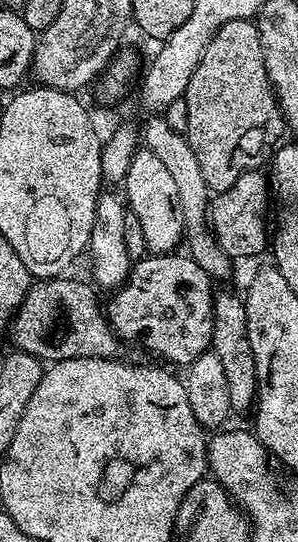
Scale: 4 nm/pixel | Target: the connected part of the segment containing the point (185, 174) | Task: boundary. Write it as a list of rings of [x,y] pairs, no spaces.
[[[151,116],[144,130],[141,130],[141,138],[146,149],[151,150],[155,156],[160,157],[160,161],[165,163],[165,168],[172,173],[173,180],[176,181],[178,204],[183,213],[183,223],[189,244],[189,256],[194,259],[212,279],[227,277],[231,272],[233,260],[217,244],[213,233],[207,227],[207,217],[211,191],[205,184],[205,178],[201,174],[201,168],[197,163],[197,158],[193,154],[191,145],[188,144],[186,137],[172,128],[167,122],[166,117]]]

